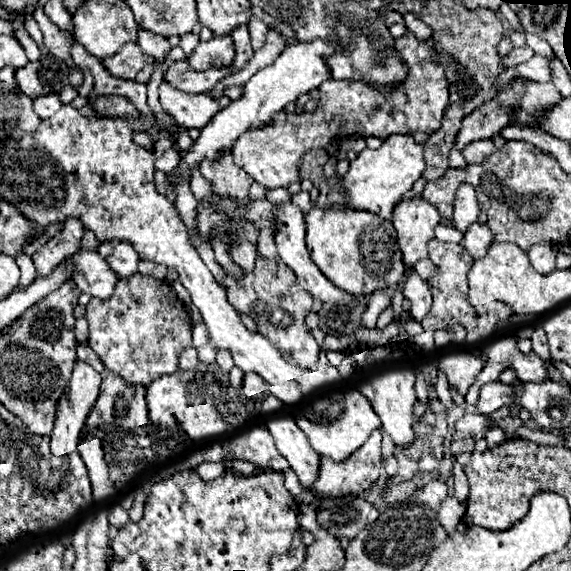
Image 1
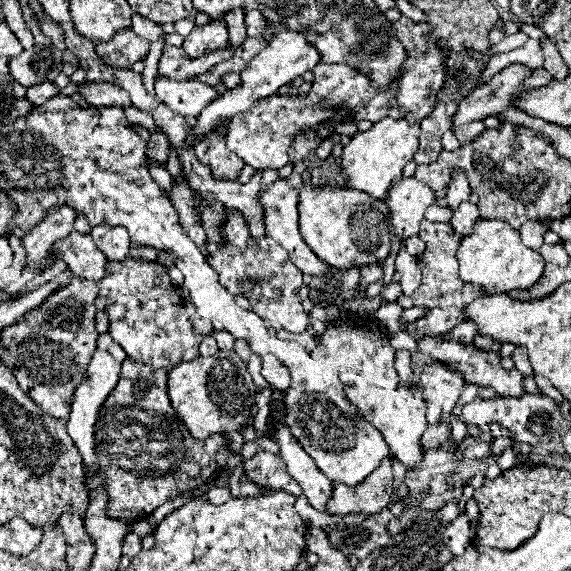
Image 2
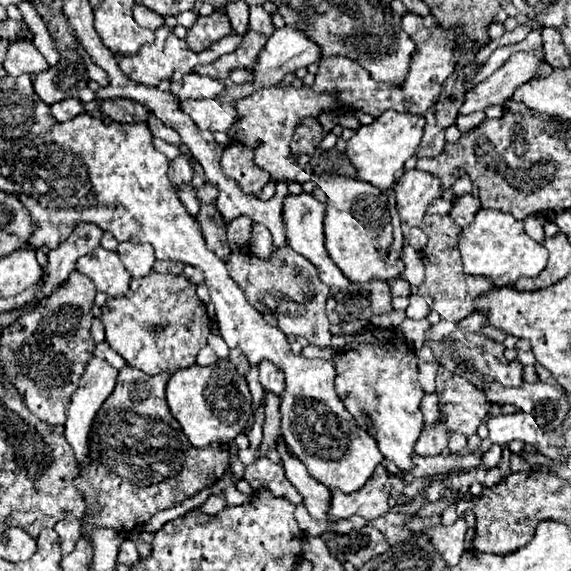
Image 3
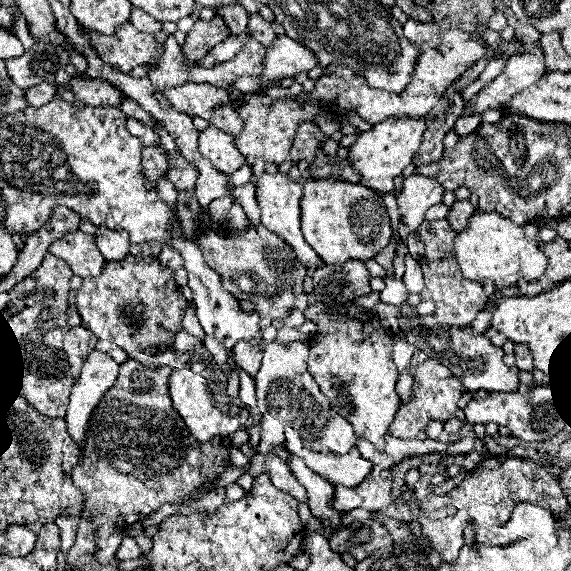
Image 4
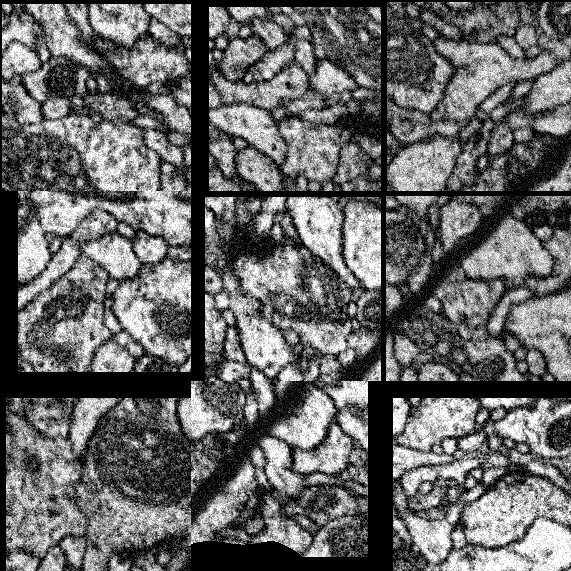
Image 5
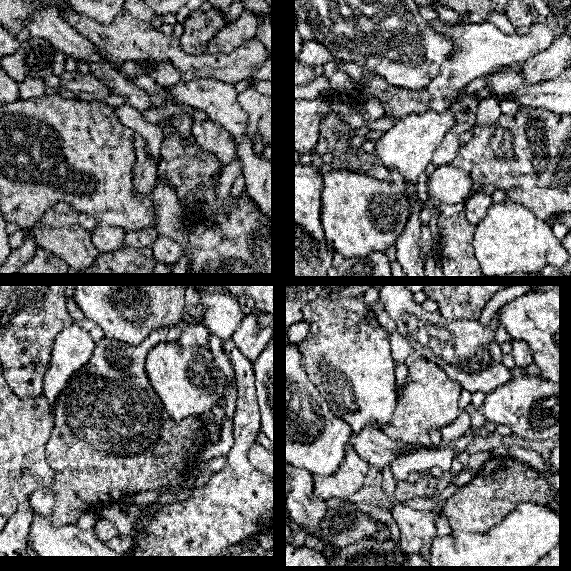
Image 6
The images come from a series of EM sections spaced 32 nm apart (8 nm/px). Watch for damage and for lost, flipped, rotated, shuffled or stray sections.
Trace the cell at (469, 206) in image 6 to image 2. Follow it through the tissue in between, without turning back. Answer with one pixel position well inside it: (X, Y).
(465, 217)

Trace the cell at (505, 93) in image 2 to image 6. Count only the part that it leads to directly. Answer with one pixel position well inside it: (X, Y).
(550, 64)

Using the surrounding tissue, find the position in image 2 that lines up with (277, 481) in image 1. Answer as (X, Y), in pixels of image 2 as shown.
(286, 503)

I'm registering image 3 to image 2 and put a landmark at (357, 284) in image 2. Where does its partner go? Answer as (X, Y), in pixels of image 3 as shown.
(382, 300)

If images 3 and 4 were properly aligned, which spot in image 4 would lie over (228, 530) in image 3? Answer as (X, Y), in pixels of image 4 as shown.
(229, 523)

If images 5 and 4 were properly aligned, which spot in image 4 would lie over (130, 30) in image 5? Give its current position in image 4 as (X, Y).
(111, 17)

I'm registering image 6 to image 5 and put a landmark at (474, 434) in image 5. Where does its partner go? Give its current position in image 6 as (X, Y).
(457, 419)

